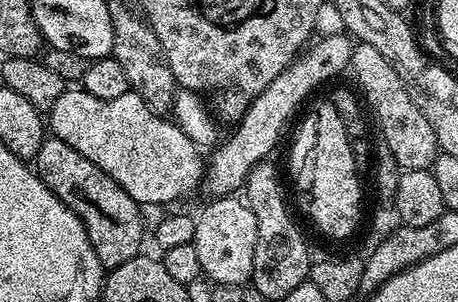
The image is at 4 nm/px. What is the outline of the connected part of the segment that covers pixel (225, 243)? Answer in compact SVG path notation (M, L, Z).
M232 195L218 197L209 202L209 205L196 217L196 230L192 239L194 251L198 251L201 274L216 285L247 285L251 282L254 271L254 247L258 243L258 219L254 219L254 211L247 203L237 201Z

